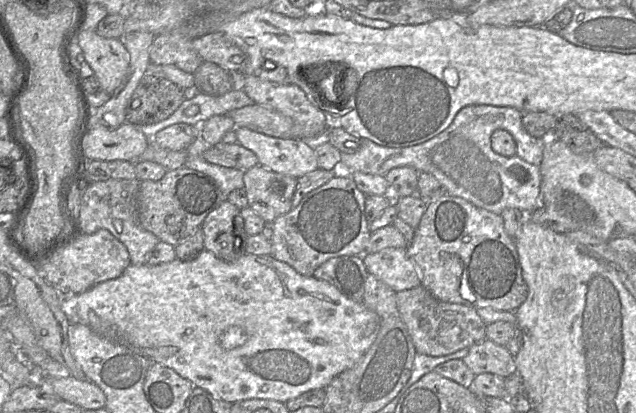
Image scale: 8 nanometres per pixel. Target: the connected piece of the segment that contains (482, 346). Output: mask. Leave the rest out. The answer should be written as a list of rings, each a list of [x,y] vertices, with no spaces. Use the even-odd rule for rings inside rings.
[[[487,338],[472,345],[462,360],[475,375],[491,373],[505,378],[517,373],[509,350]]]

